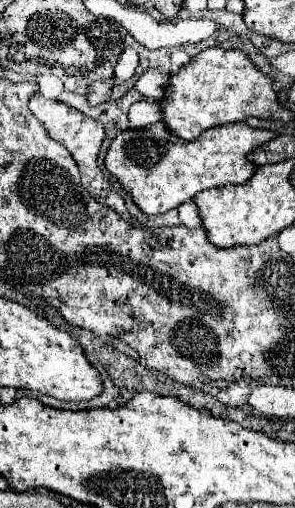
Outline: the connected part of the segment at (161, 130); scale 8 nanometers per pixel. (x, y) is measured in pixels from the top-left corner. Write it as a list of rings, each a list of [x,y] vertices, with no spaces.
[[[159,121],[143,129],[121,131],[105,155],[105,167],[123,183],[143,213],[157,215],[179,207],[199,191],[237,185],[251,179],[255,165],[247,155],[273,137],[277,137],[275,131],[253,129],[247,123],[227,123],[209,129],[197,141],[185,141]]]

